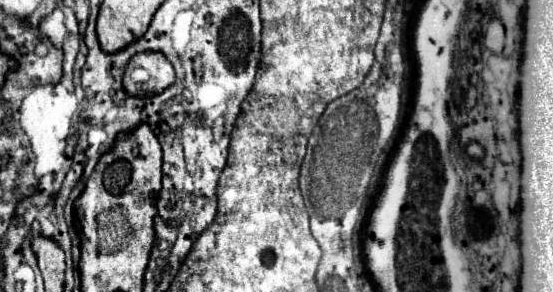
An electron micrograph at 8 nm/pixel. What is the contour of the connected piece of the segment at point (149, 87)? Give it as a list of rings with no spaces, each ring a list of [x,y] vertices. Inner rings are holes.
[[[144,53],[144,55],[134,55],[128,63],[126,75],[124,75],[124,91],[130,97],[138,97],[138,99],[146,99],[146,97],[154,97],[160,95],[164,89],[168,89],[174,83],[174,69],[168,63],[168,59],[164,59],[164,55],[160,53]],[[134,67],[144,67],[150,73],[150,81],[144,85],[134,83],[132,77],[132,69]]]

